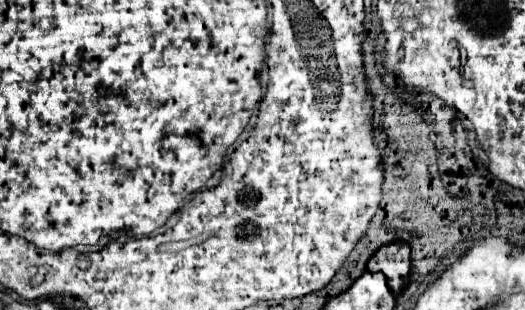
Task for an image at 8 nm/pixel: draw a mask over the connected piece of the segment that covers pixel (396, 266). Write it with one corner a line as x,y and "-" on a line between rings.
401,240
389,242
369,258
367,270
383,272
391,292
399,292
409,282
409,268
411,268
409,252
411,248
407,242
401,242

